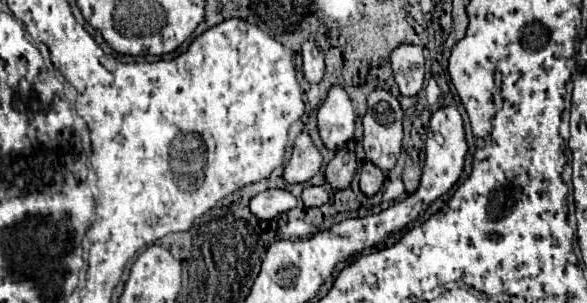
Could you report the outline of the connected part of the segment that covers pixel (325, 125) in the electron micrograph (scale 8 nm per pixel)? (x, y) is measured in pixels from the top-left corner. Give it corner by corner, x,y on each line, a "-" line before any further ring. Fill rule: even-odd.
333,86
319,106
319,134
329,150
337,150
353,138
355,114
347,92
339,86

